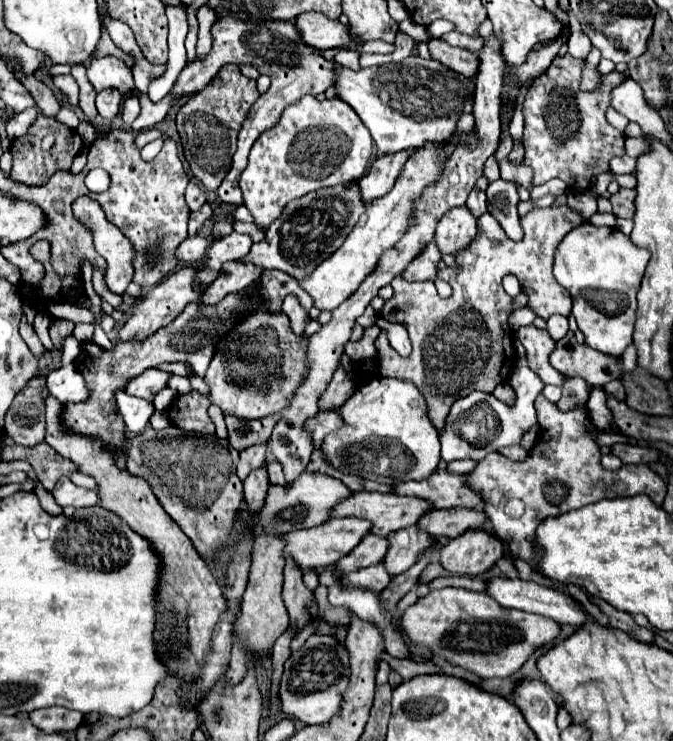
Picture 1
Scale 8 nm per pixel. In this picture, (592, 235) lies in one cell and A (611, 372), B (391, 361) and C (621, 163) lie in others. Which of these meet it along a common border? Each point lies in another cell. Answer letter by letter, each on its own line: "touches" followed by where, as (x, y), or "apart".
A: touches (600, 351)
B: touches (552, 267)
C: apart

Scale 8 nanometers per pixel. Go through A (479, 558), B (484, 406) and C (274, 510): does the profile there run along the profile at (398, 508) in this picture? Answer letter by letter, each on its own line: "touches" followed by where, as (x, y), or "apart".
A: apart
B: apart
C: touches (338, 504)

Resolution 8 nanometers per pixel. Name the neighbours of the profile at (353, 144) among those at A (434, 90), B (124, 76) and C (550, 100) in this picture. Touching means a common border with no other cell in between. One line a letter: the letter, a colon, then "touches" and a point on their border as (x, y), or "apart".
A: touches (360, 120)
B: apart
C: apart

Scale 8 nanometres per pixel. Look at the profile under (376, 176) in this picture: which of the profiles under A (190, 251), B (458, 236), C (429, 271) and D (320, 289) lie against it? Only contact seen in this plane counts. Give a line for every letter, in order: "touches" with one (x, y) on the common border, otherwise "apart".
A: apart
B: apart
C: apart
D: touches (395, 182)

